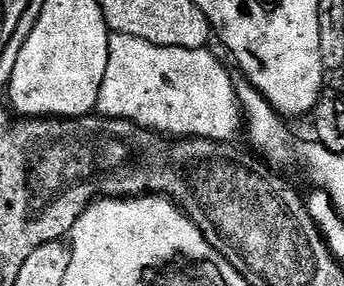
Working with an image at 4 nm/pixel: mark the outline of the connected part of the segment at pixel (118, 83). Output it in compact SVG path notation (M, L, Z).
M112 32L109 41L109 65L102 83L97 111L112 121L130 122L153 133L174 137L211 139L232 142L243 127L242 107L238 88L232 83L230 70L208 48L177 49L176 46L157 46L128 34Z

